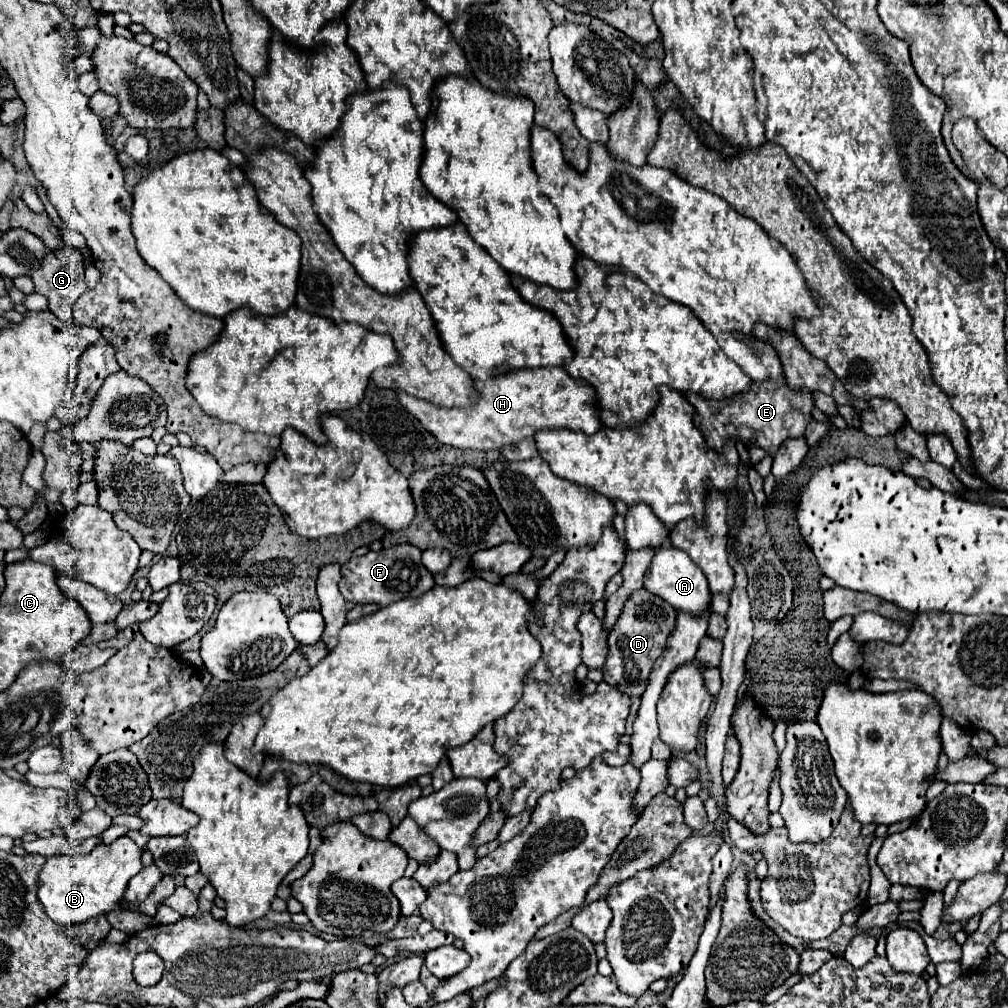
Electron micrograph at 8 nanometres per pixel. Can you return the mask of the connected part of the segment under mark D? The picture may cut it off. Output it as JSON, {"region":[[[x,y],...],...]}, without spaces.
{"region":[[[647,589],[631,593],[631,597],[625,601],[623,613],[619,615],[619,621],[615,623],[615,629],[611,629],[609,633],[609,657],[603,665],[603,681],[615,685],[629,697],[641,697],[647,687],[651,667],[661,657],[667,645],[667,637],[675,629],[675,621],[677,611],[671,605],[667,605],[661,597],[647,593]]]}

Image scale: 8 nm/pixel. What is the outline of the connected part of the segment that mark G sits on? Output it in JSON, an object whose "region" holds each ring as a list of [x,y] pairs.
{"region":[[[63,245],[63,249],[59,251],[49,251],[43,259],[43,265],[41,269],[37,269],[33,275],[31,275],[33,283],[35,283],[35,293],[41,293],[47,297],[49,305],[51,305],[51,313],[55,313],[61,321],[73,321],[73,311],[71,311],[71,305],[75,303],[75,299],[79,295],[83,295],[87,291],[87,285],[85,285],[85,263],[83,263],[83,257],[81,253],[75,249],[75,247],[67,247]]]}

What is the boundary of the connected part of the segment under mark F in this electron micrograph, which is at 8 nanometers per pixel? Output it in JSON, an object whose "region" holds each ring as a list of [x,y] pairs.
{"region":[[[397,545],[391,549],[369,551],[363,557],[353,557],[341,567],[339,589],[347,601],[377,603],[379,607],[391,605],[405,597],[419,597],[435,585],[433,575],[421,563],[421,549],[415,545]]]}

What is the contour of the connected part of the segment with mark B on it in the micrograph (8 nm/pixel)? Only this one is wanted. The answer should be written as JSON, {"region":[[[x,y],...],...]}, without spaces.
{"region":[[[119,837],[111,845],[97,845],[89,855],[53,855],[39,875],[39,901],[45,913],[63,925],[75,925],[89,921],[91,917],[105,915],[119,909],[119,901],[127,889],[127,883],[143,869],[141,849],[133,839]]]}

